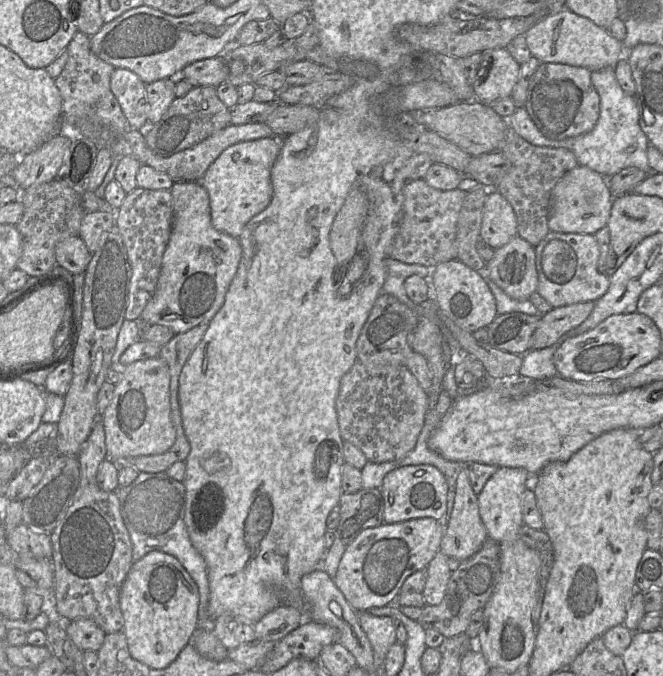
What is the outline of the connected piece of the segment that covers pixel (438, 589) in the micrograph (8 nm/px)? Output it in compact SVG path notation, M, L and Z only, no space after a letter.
M439 551L426 567L428 578L422 595L427 605L439 605L445 597L451 577L448 560L449 557Z

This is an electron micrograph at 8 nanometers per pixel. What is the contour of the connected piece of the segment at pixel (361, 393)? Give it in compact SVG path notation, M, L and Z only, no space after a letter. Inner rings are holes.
M356 361L340 380L336 398L340 436L361 450L370 462L397 461L409 453L417 442L428 410L428 395L406 366L366 366Z

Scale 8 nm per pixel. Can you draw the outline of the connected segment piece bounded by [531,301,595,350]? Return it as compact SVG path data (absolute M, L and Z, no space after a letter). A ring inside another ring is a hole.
M595 301L553 308L543 314L531 339L531 350L550 347L566 333L583 323L594 309Z

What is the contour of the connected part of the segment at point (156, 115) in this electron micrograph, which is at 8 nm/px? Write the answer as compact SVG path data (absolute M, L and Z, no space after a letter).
M164 78L146 84L147 127L149 127L149 124L157 123L176 98L174 93L175 83L174 79Z

